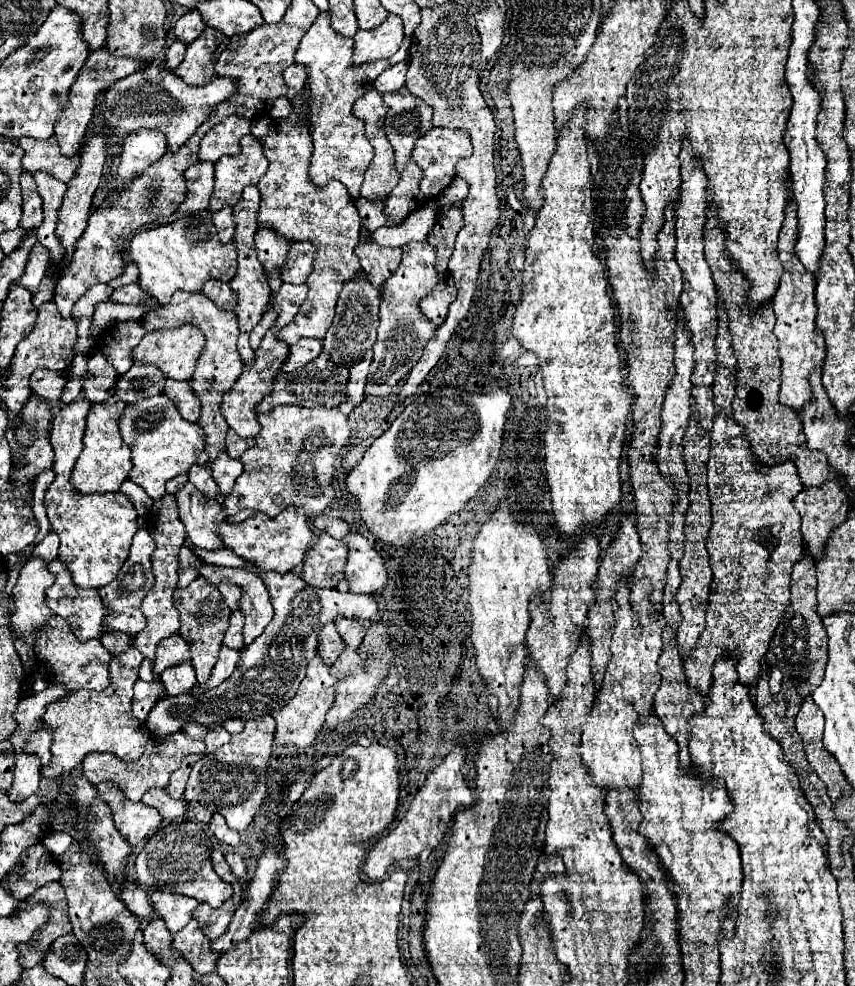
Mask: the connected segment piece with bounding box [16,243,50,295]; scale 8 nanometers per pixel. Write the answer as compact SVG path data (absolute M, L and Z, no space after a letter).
M36 243L32 247L32 251L30 251L30 259L26 263L26 271L16 283L20 283L20 287L28 289L34 295L36 287L40 285L40 281L44 279L44 275L48 271L48 259L50 259L48 257L48 249L42 247L40 243Z

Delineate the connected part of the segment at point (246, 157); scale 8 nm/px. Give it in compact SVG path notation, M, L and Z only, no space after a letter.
M246 135L240 145L242 151L238 155L224 155L216 163L216 187L208 205L210 213L220 211L224 205L236 205L242 189L250 183L258 183L268 169L260 141Z

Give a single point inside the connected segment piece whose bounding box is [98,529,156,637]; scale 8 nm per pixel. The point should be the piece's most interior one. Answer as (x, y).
(125, 593)

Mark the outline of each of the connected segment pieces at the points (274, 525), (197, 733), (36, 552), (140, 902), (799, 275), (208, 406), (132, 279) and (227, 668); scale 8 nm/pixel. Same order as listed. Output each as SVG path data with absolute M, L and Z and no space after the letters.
M288 505L280 515L268 517L262 511L256 511L252 517L248 517L244 523L238 523L230 529L218 529L222 535L224 547L232 549L236 555L248 559L250 563L258 565L266 571L278 571L288 573L296 565L304 561L304 555L308 553L308 547L312 545L312 539L316 537L312 529L312 521L306 515L296 513L292 505Z
M186 723L182 731L186 731L186 733L188 733L192 739L200 739L200 741L202 741L202 739L206 737L208 729L210 729L210 727L206 727L206 725L200 725L200 723Z
M50 529L48 535L34 547L30 558L38 557L44 559L44 563L50 563L58 555L58 535Z
M134 881L124 883L120 899L122 899L124 905L126 905L134 915L138 915L140 919L150 919L150 921L152 921L152 919L158 919L158 917L160 917L160 915L156 915L152 903L148 901L146 891L140 889Z
M788 201L784 223L780 229L778 239L778 257L784 267L784 275L780 279L776 297L772 299L772 307L776 313L776 327L774 335L780 341L780 359L782 359L782 385L780 385L780 403L788 405L794 411L804 411L804 405L812 401L812 385L808 383L808 375L824 365L826 359L826 347L824 337L814 329L816 319L816 303L814 303L814 287L816 281L808 271L804 271L804 265L800 259L796 259L794 253L794 241L796 241L796 207Z
M176 291L170 299L168 305L164 307L156 307L152 309L150 313L144 315L144 319L140 321L142 327L146 331L156 331L156 329L168 329L168 327L178 327L182 323L194 323L202 329L202 333L206 335L206 347L198 359L198 365L196 365L196 371L190 379L190 385L194 389L194 393L200 397L202 401L202 417L200 417L200 427L204 429L206 433L206 455L210 457L208 465L194 465L190 471L188 471L188 477L192 479L192 483L204 493L204 497L208 499L216 499L216 493L218 493L218 487L216 487L216 481L212 479L212 473L210 473L210 467L214 463L214 459L218 455L222 455L226 451L226 445L224 445L224 437L226 437L226 431L228 431L228 423L226 419L222 417L220 413L220 403L222 403L222 397L234 387L236 379L240 377L240 371L242 371L242 361L240 361L240 355L236 351L236 337L238 337L238 319L234 315L234 311L224 311L220 307L216 307L216 303L212 303L212 299L204 297L202 293L188 293L188 291Z
M130 263L130 265L126 267L126 271L124 271L120 277L112 279L108 285L110 285L112 289L118 289L118 287L122 287L122 285L128 285L128 283L136 283L136 281L138 281L138 269L134 267L134 263Z
M222 647L220 649L220 657L212 669L212 675L210 679L202 685L202 687L196 687L196 693L198 691L206 691L206 689L212 689L216 685L220 685L224 679L228 679L232 675L232 671L236 669L236 663L240 659L240 649L232 649L232 647Z

